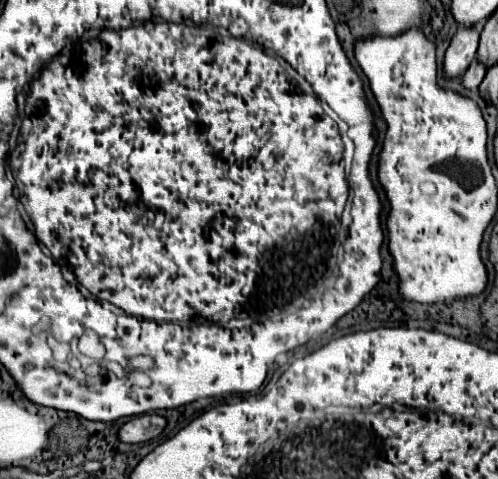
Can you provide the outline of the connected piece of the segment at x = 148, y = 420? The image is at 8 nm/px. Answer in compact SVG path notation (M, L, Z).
M142 414L136 416L132 420L128 420L122 428L120 428L120 440L128 442L128 444L136 444L136 442L146 442L156 438L162 430L166 428L166 418L160 414Z

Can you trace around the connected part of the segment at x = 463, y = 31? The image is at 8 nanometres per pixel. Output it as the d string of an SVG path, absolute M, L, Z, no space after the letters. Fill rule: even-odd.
M458 28L458 32L454 34L448 50L446 50L446 58L444 58L444 74L448 78L460 76L466 72L466 68L470 66L470 62L476 56L476 48L478 48L478 36L480 36L480 28Z

